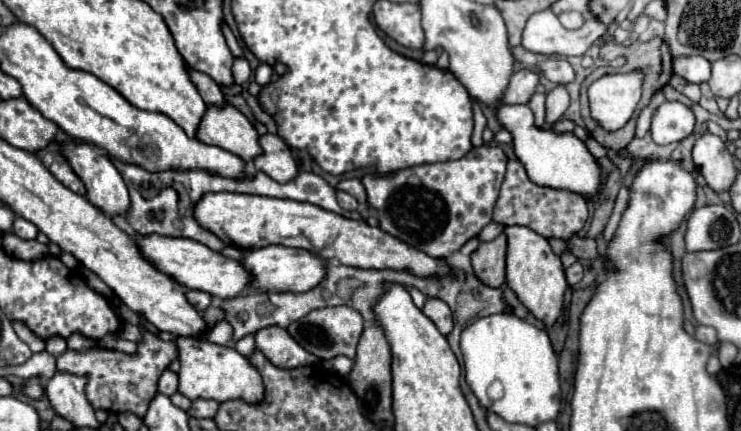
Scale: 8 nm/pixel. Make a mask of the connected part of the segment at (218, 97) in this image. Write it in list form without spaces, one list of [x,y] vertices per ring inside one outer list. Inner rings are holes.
[[[185,65],[185,67],[187,67],[187,71],[189,71],[189,77],[191,77],[193,85],[195,85],[197,91],[199,91],[201,99],[203,99],[207,105],[223,105],[223,103],[225,103],[225,97],[223,97],[223,93],[221,93],[219,85],[217,85],[209,75],[205,75],[205,73],[201,73],[201,71],[195,71],[195,69],[191,69],[189,65]]]

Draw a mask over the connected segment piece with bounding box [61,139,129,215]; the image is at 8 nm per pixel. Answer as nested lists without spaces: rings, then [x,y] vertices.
[[[65,139],[61,143],[61,153],[67,159],[67,163],[71,165],[71,169],[81,177],[81,181],[87,189],[86,197],[97,209],[101,209],[103,213],[109,213],[109,215],[121,215],[123,209],[127,209],[127,205],[129,205],[127,185],[125,185],[121,173],[115,169],[115,165],[107,153],[103,153],[95,145],[75,143],[73,139]]]

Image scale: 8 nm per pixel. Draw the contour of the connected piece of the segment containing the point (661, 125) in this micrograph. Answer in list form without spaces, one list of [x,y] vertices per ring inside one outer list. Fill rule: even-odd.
[[[663,101],[651,117],[651,129],[653,141],[659,145],[683,141],[693,133],[695,127],[695,115],[689,107],[685,107],[679,101]]]

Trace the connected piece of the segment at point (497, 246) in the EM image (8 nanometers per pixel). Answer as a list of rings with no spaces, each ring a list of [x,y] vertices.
[[[501,233],[497,239],[489,243],[481,243],[477,251],[471,255],[475,277],[489,285],[489,287],[501,287],[505,281],[505,249],[507,249],[507,237]]]

